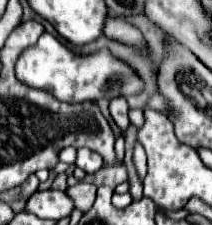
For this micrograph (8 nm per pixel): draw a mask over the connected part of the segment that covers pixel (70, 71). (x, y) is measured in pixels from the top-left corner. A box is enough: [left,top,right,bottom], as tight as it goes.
[17,33,143,103]

